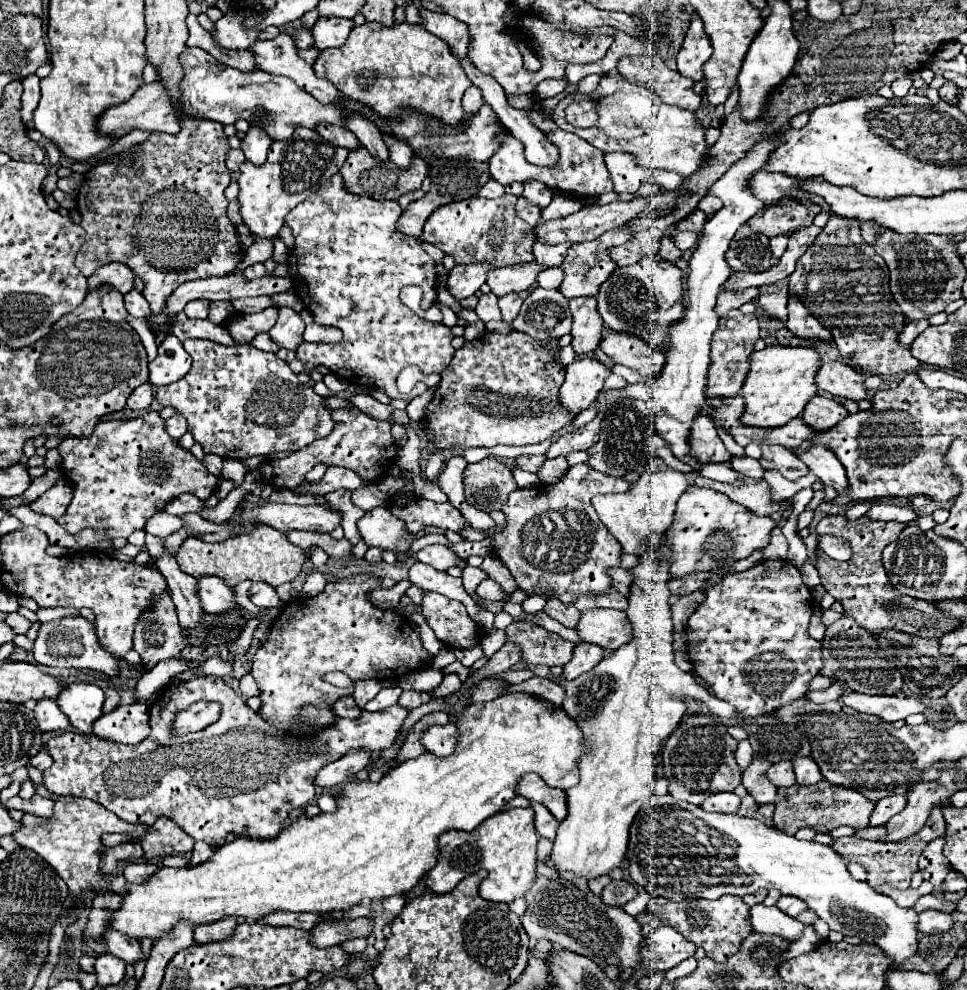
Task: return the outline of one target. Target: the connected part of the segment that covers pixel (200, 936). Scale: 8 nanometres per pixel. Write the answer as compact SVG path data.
M220 918L220 922L208 922L206 926L196 926L194 930L194 940L198 944L204 942L216 942L216 940L224 940L228 938L234 928L236 928L236 918Z

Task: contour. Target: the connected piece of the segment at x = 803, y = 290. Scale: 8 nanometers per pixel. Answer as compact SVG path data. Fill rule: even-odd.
M870 244L842 246L836 250L832 250L830 246L816 246L816 250L808 248L804 256L800 258L800 262L796 264L796 270L788 276L790 294L794 294L806 306L806 310L834 334L834 340L838 344L838 350L844 362L848 362L854 370L858 370L864 376L874 374L882 378L910 374L910 372L920 370L920 362L916 362L916 358L912 356L910 346L902 346L898 342L898 336L904 328L904 314L898 302L894 300L888 282L890 282L888 266L874 252Z

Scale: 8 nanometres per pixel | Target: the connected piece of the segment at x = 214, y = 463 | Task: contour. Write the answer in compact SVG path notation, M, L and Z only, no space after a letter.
M207 454L202 462L214 476L220 476L220 474L222 474L222 462L224 462L224 458L220 458L220 456L216 456L216 454Z

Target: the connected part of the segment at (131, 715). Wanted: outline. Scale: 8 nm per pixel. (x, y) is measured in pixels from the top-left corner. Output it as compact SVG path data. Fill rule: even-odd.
M146 702L118 706L94 722L94 734L122 744L138 744L150 734L150 708Z

